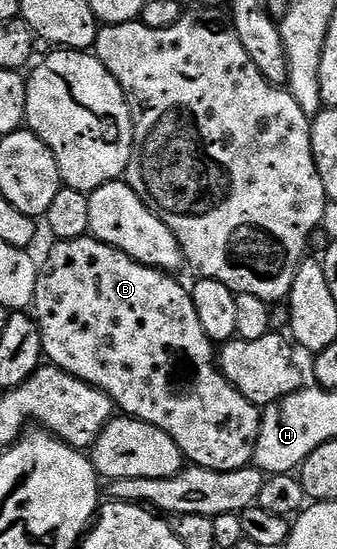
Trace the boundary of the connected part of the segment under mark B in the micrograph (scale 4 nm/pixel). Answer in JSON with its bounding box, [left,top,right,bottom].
[32,238,262,472]

